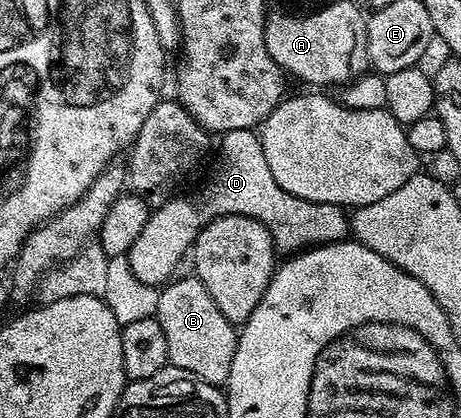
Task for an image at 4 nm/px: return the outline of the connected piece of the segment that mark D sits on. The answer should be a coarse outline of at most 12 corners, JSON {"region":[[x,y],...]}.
{"region":[[255,130],[230,131],[194,195],[155,208],[127,251],[165,284],[200,231],[256,219],[283,253],[343,241],[343,206],[280,187]]}

